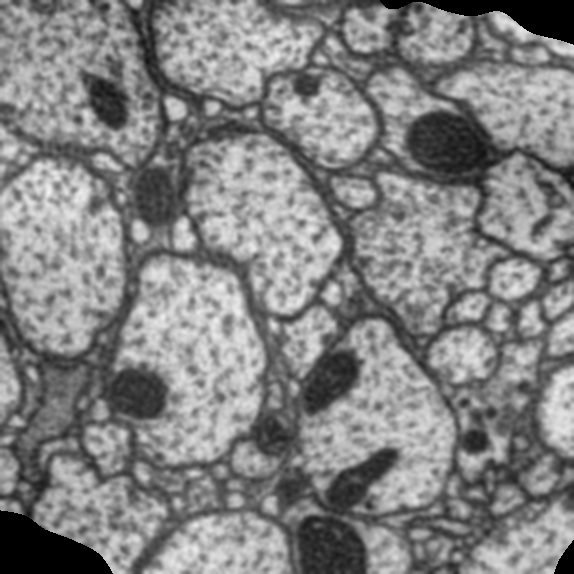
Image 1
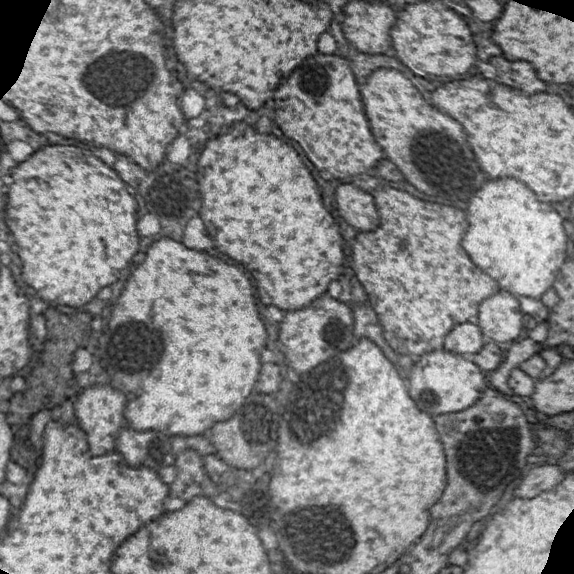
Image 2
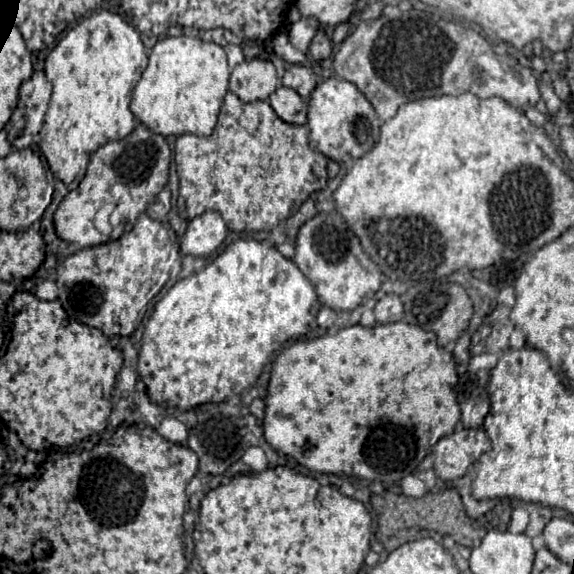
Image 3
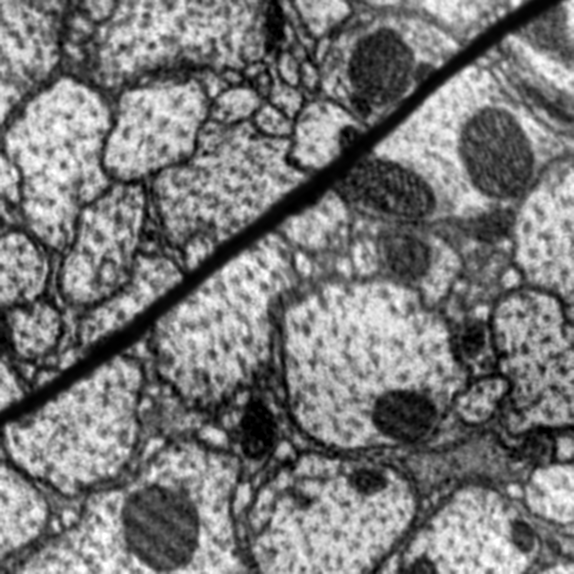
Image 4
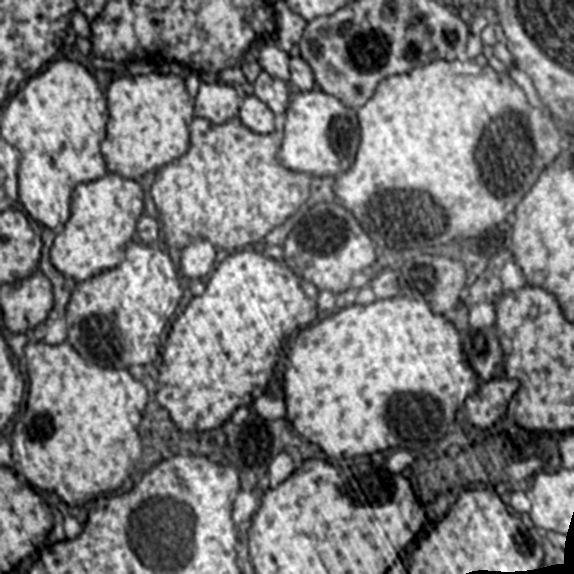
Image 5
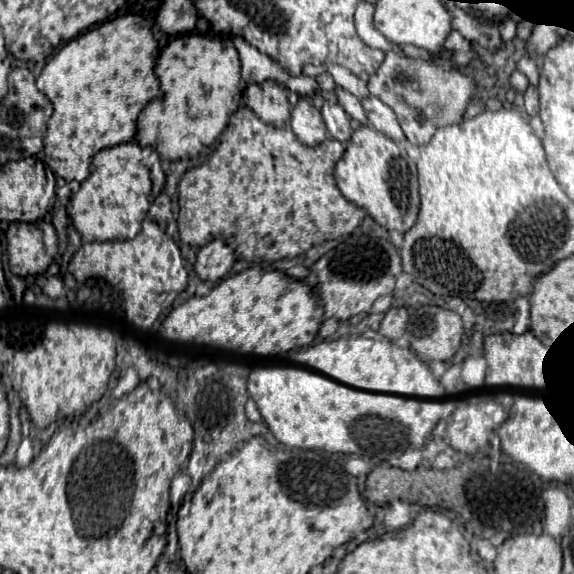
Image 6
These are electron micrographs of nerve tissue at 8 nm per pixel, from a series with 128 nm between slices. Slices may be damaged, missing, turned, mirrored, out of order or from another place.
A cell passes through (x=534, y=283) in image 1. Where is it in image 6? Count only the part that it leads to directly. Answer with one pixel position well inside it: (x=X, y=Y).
(x=271, y=105)

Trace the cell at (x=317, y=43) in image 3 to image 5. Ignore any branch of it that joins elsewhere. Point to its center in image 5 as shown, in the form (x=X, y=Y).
(x=302, y=75)

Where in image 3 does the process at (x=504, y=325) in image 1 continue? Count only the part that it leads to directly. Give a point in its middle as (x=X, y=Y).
(x=300, y=78)

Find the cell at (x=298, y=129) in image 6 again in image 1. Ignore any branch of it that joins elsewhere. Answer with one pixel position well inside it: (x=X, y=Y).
(x=472, y=307)

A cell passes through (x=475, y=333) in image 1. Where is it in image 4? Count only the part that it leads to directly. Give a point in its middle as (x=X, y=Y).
(x=331, y=140)

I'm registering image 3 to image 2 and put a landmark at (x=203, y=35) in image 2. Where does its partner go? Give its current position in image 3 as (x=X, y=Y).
(x=61, y=420)

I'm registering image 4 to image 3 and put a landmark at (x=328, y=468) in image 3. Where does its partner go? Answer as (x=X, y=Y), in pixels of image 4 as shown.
(x=353, y=442)

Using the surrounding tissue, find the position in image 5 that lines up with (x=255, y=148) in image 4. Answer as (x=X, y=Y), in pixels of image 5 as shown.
(x=246, y=146)

